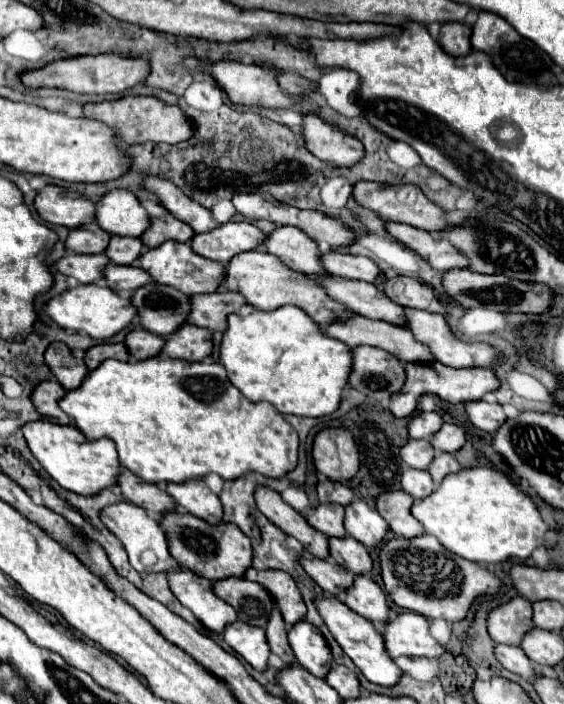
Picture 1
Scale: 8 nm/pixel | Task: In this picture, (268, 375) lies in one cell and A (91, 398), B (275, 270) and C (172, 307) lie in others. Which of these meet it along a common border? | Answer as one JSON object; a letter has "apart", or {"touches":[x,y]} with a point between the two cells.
{"A":{"touches":[244,394]},"B":{"touches":[296,307]},"C":"apart"}

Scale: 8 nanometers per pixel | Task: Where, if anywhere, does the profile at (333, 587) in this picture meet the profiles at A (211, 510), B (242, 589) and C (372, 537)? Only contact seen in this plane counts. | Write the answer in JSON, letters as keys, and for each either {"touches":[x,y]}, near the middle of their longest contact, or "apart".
{"A":"apart","B":"apart","C":"apart"}

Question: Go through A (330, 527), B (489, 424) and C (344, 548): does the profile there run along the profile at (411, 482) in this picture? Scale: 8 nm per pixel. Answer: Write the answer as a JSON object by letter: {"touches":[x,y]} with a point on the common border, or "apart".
{"A":"apart","B":"apart","C":"apart"}

